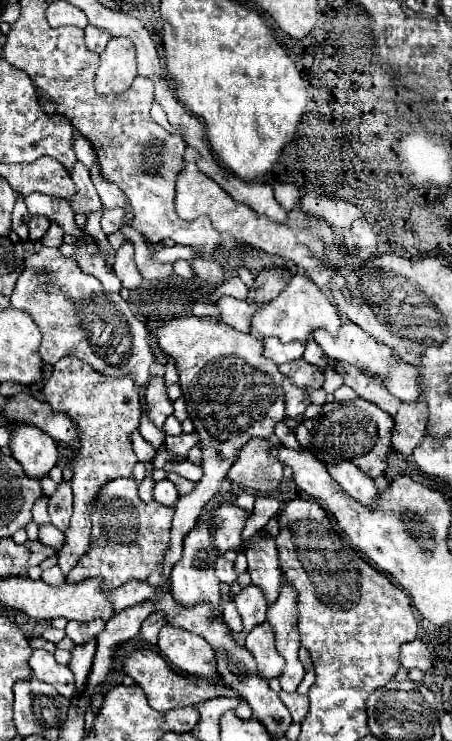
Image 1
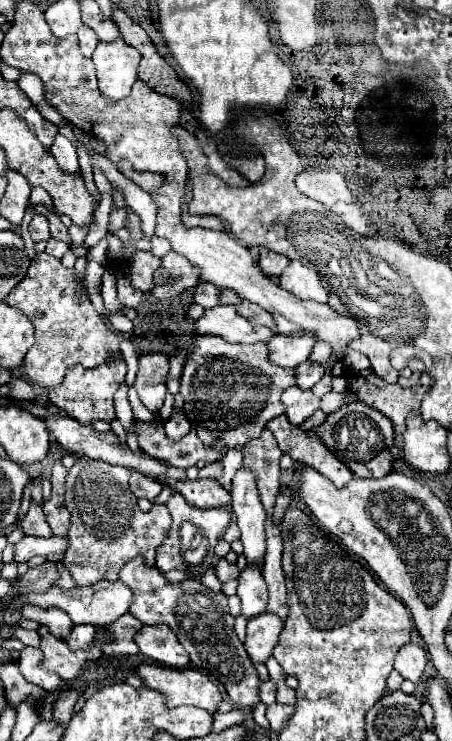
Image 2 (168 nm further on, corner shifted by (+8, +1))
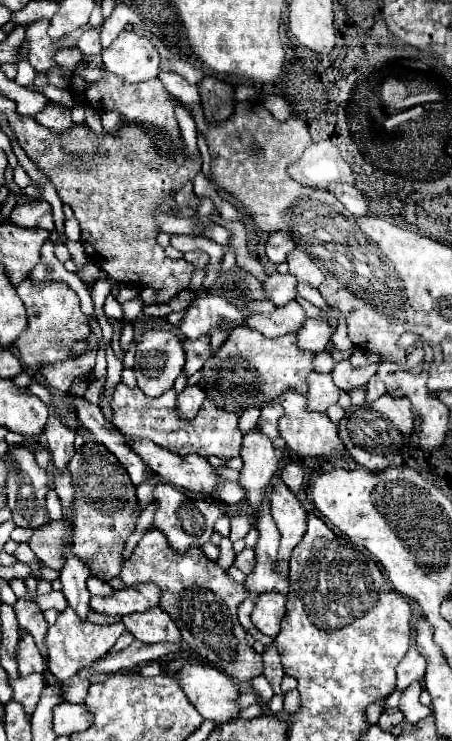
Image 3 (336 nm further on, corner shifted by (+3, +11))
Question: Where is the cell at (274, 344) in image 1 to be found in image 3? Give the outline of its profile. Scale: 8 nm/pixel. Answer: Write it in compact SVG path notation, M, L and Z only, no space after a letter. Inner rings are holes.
M306 319L302 329L298 329L298 347L302 351L324 351L330 343L332 329L326 319Z

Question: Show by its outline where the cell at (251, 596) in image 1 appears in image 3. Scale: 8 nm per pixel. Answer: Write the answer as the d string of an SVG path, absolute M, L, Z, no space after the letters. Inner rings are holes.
M274 481L270 483L264 501L262 501L262 511L258 515L258 531L260 531L260 539L254 547L256 551L256 565L252 569L252 573L246 577L246 589L248 593L254 595L262 595L262 593L288 593L288 579L282 579L276 573L276 551L278 551L278 541L280 541L280 533L276 529L274 519L270 517L270 491L272 491Z

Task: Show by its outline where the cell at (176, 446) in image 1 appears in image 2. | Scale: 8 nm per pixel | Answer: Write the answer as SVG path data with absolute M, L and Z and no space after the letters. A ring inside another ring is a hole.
M173 407L171 417L165 421L165 433L169 435L169 439L181 439L189 433L189 429L191 429L191 423L185 417L185 413L181 409Z

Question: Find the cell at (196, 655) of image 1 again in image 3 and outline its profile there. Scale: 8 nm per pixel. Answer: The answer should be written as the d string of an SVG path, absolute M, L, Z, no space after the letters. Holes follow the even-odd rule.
M158 607L148 609L146 613L130 613L122 617L126 629L142 643L178 643L182 641L178 627L170 619L170 615Z

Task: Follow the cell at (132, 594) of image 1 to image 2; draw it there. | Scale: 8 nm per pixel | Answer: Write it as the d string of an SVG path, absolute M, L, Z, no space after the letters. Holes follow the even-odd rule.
M137 557L125 563L119 581L131 587L135 599L131 613L143 623L165 623L179 637L191 663L205 671L205 675L215 677L225 685L227 695L239 707L255 707L259 699L259 675L243 647L243 643L233 633L233 617L227 607L227 597L205 587L197 579L187 579L181 583L169 583L157 567L147 565L145 559Z

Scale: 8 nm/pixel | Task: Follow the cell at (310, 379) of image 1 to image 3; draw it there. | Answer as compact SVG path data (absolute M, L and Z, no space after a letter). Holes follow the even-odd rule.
M328 351L314 353L314 371L316 373L330 373L334 369L334 359Z

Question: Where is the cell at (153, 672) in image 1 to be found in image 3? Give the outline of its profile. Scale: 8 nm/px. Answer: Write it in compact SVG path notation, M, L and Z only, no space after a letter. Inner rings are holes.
M186 663L182 665L182 669L178 673L172 675L178 685L182 687L182 691L186 693L186 699L198 709L198 713L204 717L204 719L212 719L216 721L218 725L226 723L226 721L232 721L236 717L236 713L240 711L238 707L238 687L236 683L226 675L222 673L220 669L212 667L212 665L200 665L200 663Z

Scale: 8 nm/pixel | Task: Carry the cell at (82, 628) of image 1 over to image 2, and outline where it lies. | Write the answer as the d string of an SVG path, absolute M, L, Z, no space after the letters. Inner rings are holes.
M25 603L21 609L19 609L19 613L21 613L21 617L23 619L33 619L33 621L37 621L39 625L45 625L45 627L49 627L49 631L55 635L55 637L59 637L59 639L65 639L67 635L69 635L69 629L71 629L71 619L69 619L69 615L65 615L61 609L57 609L57 607L47 607L47 609L43 609L43 607L37 607L37 605L33 605L33 603Z

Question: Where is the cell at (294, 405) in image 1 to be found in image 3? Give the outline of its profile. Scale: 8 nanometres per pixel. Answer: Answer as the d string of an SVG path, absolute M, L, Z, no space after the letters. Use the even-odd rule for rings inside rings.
M310 373L308 377L308 393L306 393L306 407L314 411L326 411L330 405L338 401L340 389L334 385L332 375Z

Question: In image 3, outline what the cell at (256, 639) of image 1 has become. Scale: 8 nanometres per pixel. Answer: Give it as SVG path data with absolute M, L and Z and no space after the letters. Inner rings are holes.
M262 593L256 597L252 623L262 635L274 639L280 633L280 621L284 615L286 615L286 595Z

